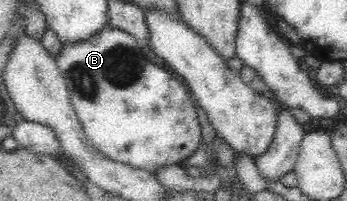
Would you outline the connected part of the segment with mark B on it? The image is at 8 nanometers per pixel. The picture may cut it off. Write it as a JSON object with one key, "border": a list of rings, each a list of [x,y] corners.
{"border":[[[102,27],[94,37],[88,37],[82,43],[63,43],[56,61],[82,128],[86,130],[86,138],[111,161],[154,173],[166,165],[185,163],[197,148],[202,131],[197,107],[189,99],[189,89],[167,70],[150,64],[142,51],[142,44],[134,35],[116,27]]]}

